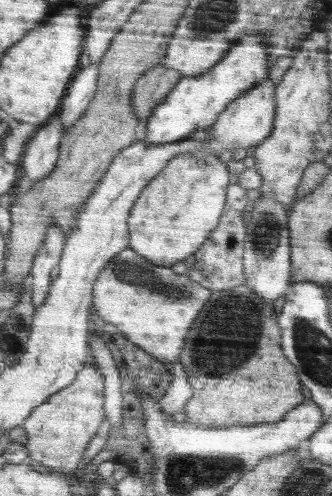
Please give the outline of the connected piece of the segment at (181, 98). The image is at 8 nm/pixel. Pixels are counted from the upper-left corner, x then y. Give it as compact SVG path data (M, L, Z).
M244 36L231 52L220 64L217 64L215 68L207 74L198 76L183 76L183 80L174 87L174 91L166 97L164 103L158 105L157 109L154 109L152 117L147 122L147 130L145 141L148 144L154 144L154 146L160 146L160 144L172 144L174 142L180 142L192 137L194 132L198 130L206 130L210 126L214 126L219 122L220 115L224 114L224 111L228 110L228 107L236 101L236 99L242 97L246 91L252 89L252 87L258 85L258 83L268 78L268 66L266 66L266 42L262 36Z

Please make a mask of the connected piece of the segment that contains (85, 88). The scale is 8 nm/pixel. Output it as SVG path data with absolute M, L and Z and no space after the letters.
M89 64L82 69L68 91L64 108L60 116L66 126L66 132L88 112L94 97L98 94L98 80L101 64Z

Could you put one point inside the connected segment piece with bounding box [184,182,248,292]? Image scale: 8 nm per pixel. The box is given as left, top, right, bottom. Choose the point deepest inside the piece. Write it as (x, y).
(219, 265)

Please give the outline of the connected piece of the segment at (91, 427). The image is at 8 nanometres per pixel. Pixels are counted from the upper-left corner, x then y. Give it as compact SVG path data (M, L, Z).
M93 361L88 362L74 383L42 404L24 424L31 460L62 473L73 473L81 468L86 463L88 447L107 417L106 391L103 373Z

